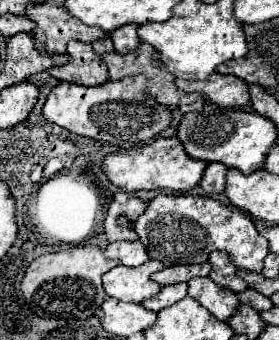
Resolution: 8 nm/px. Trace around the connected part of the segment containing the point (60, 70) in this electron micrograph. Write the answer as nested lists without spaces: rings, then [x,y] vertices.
[[[69,42],[67,54],[71,56],[69,64],[47,70],[57,80],[65,80],[65,82],[81,84],[81,86],[99,86],[109,80],[107,66],[101,60],[101,56],[93,50],[91,44]]]

